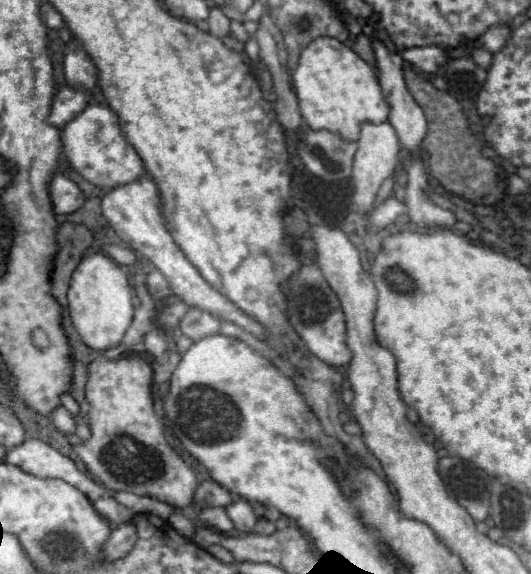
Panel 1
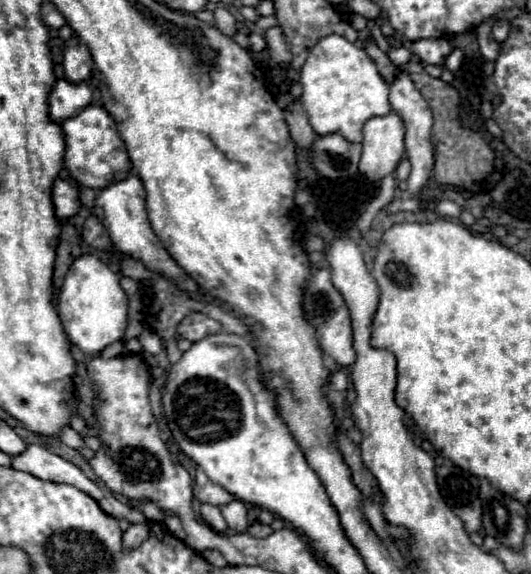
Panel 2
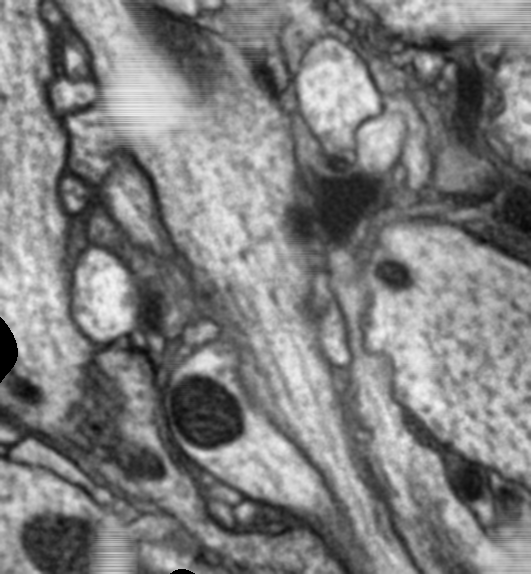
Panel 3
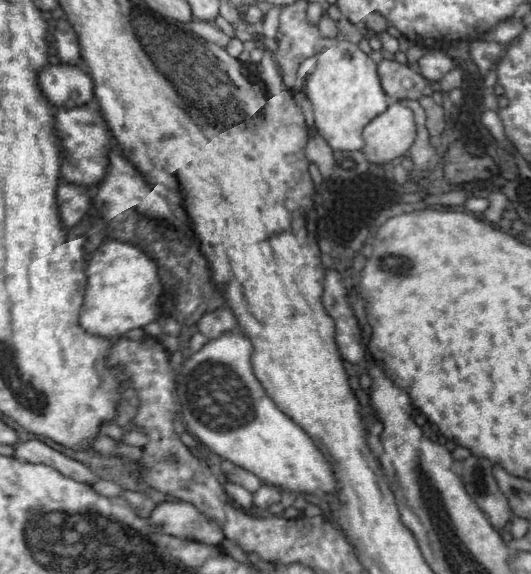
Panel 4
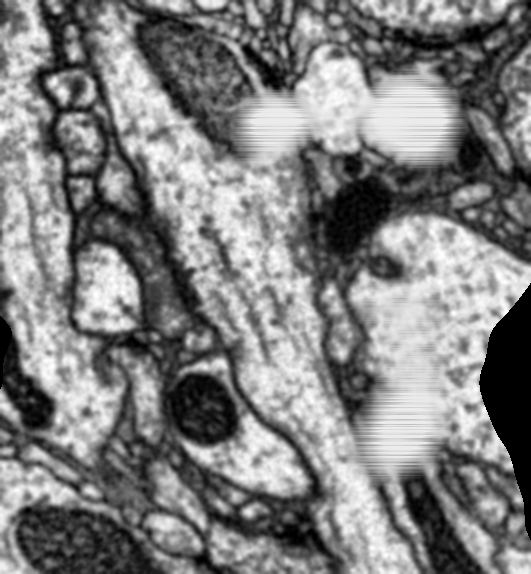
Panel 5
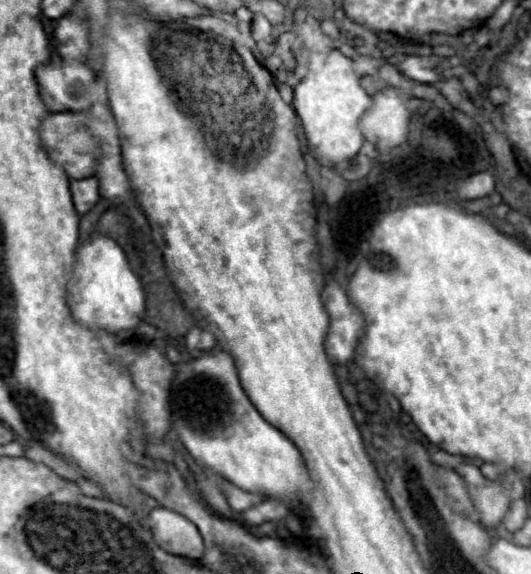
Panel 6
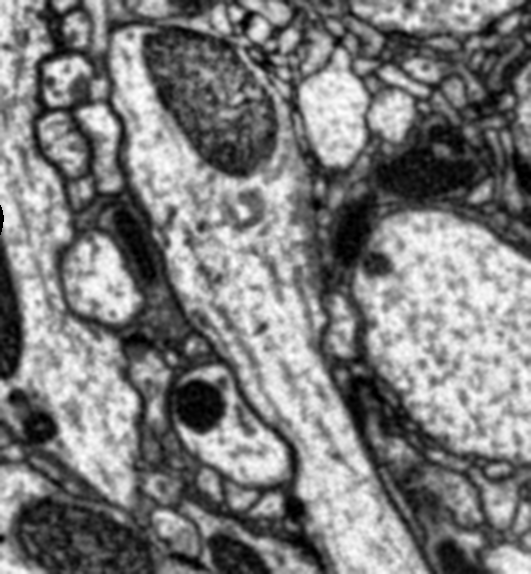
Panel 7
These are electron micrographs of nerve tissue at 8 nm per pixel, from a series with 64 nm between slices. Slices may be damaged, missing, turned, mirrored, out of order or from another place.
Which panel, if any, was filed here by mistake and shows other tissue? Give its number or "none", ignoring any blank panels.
none

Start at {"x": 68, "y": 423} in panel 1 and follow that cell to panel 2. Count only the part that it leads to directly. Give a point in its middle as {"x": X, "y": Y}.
{"x": 69, "y": 437}

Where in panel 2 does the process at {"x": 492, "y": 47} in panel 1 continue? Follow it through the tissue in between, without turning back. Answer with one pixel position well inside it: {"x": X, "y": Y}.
{"x": 500, "y": 31}

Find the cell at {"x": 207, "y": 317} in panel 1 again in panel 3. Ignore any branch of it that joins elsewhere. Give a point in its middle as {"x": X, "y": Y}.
{"x": 200, "y": 331}

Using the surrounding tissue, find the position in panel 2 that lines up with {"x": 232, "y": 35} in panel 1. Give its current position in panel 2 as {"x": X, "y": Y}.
{"x": 234, "y": 30}

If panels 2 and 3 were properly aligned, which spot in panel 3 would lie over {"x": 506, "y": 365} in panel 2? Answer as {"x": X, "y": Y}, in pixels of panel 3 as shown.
{"x": 509, "y": 364}

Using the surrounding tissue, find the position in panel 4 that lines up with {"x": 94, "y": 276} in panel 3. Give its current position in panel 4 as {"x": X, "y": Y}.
{"x": 109, "y": 274}

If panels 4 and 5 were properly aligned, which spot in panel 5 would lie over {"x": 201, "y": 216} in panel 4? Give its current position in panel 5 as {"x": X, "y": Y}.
{"x": 175, "y": 227}

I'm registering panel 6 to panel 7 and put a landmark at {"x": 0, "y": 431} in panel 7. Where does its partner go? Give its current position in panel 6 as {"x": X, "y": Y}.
{"x": 1, "y": 430}

